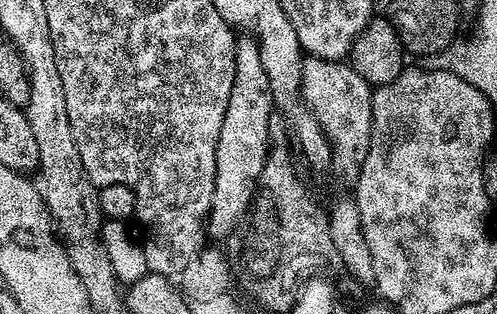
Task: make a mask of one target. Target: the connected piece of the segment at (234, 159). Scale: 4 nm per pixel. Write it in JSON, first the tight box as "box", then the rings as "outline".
{"box":[207,34,275,237],"outline":[[[248,34],[236,37],[235,70],[231,98],[223,114],[223,122],[217,131],[215,146],[215,174],[213,192],[207,197],[209,214],[208,235],[228,237],[241,221],[246,219],[256,194],[259,174],[269,157],[269,129],[275,105],[271,82],[267,82],[267,70],[263,70],[263,58],[259,58],[257,41]]]}

